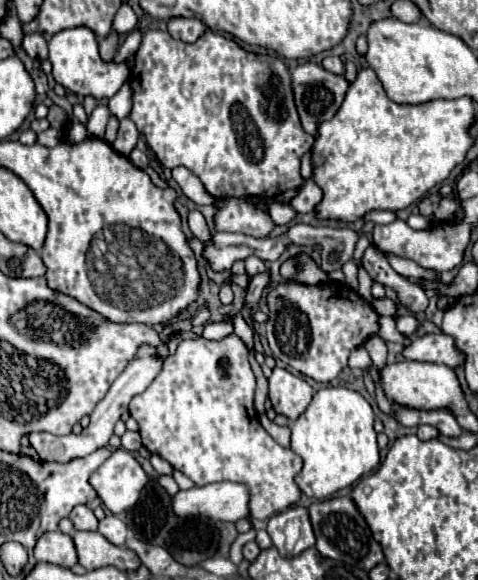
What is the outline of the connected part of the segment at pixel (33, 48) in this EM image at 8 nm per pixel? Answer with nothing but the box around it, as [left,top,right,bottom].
[22,33,48,61]

